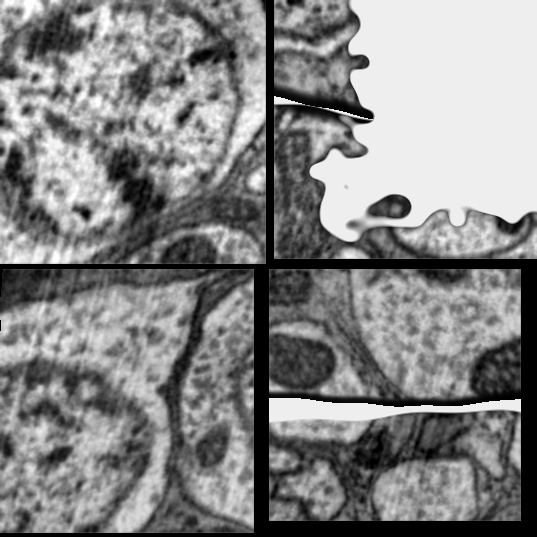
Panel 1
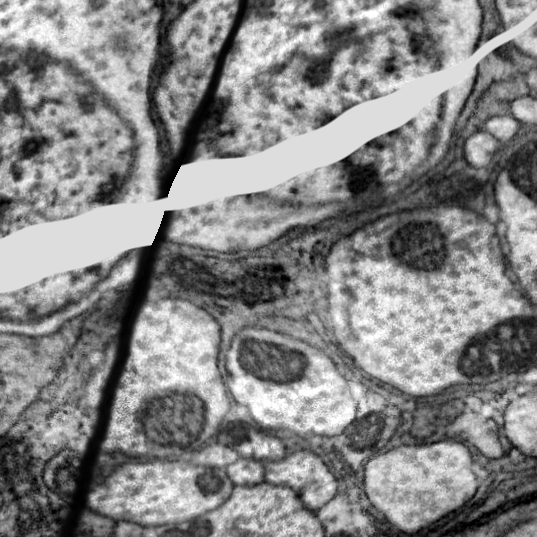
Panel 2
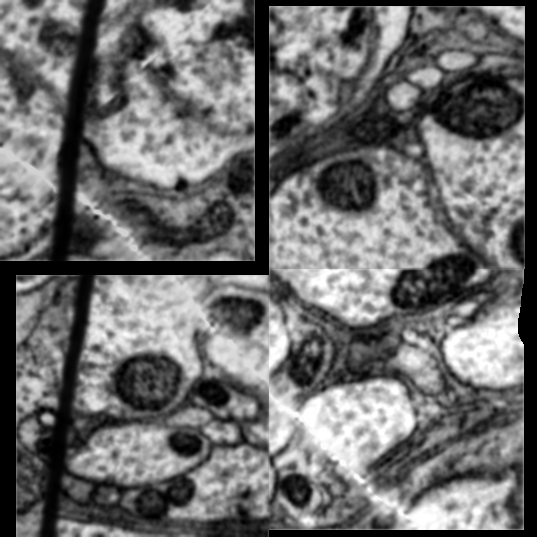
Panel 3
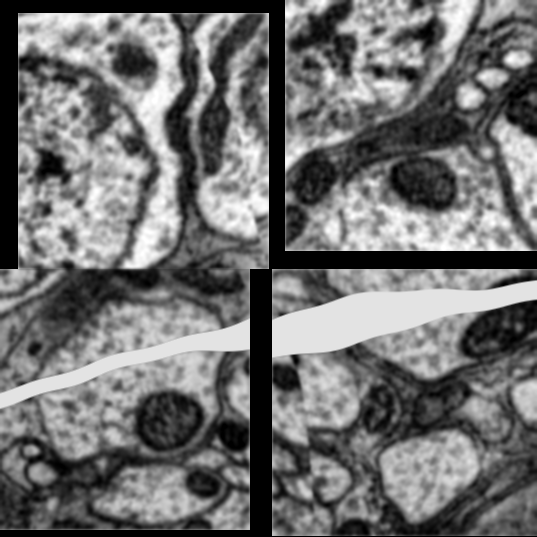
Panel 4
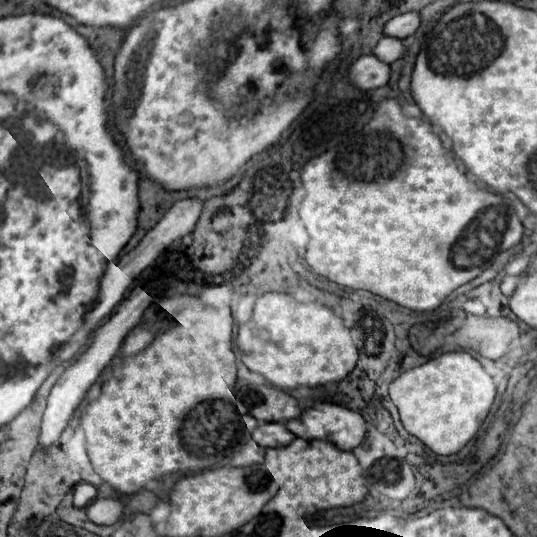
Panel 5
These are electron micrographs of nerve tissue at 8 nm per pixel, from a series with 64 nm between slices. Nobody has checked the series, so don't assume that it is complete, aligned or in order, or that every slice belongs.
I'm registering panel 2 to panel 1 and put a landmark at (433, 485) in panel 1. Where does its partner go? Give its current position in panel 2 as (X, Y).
(426, 467)

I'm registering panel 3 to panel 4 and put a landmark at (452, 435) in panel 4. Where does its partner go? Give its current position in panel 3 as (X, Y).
(387, 386)

